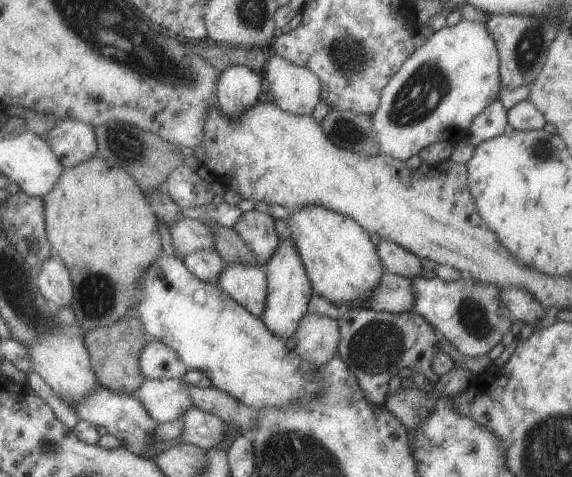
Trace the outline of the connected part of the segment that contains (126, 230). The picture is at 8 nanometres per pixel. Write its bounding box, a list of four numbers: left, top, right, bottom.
[42,154,163,332]

